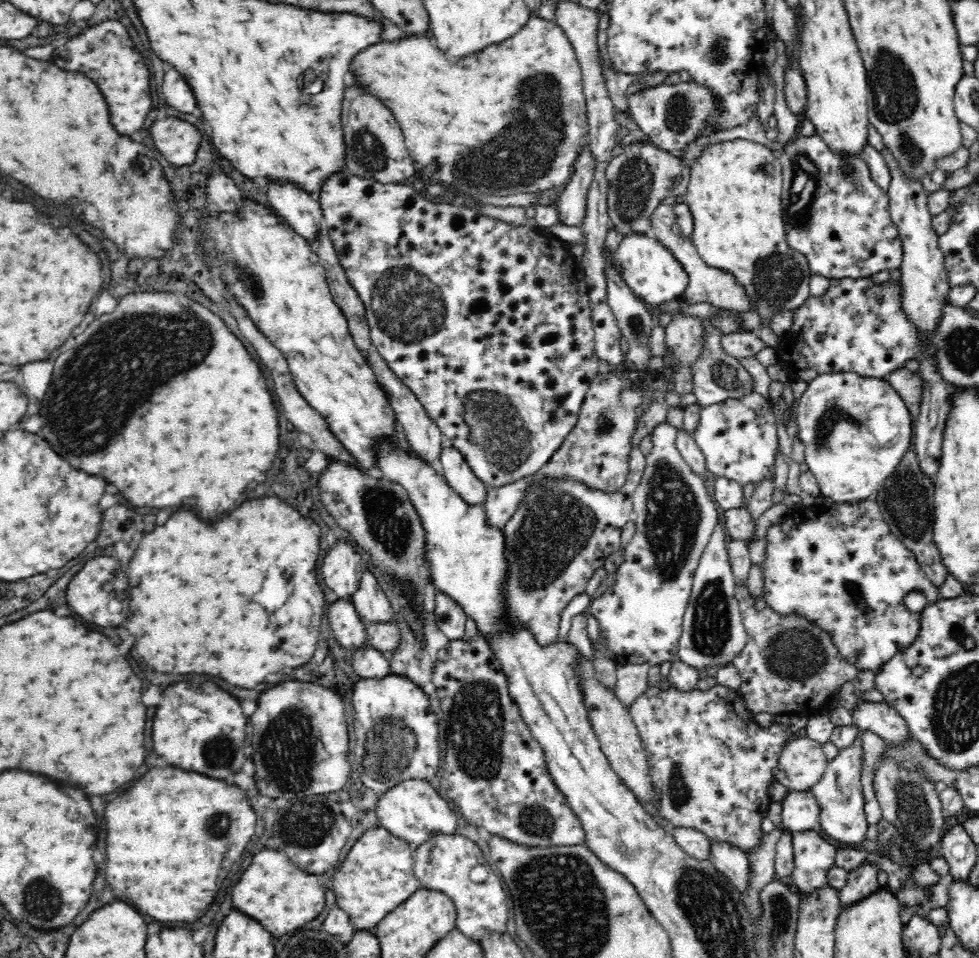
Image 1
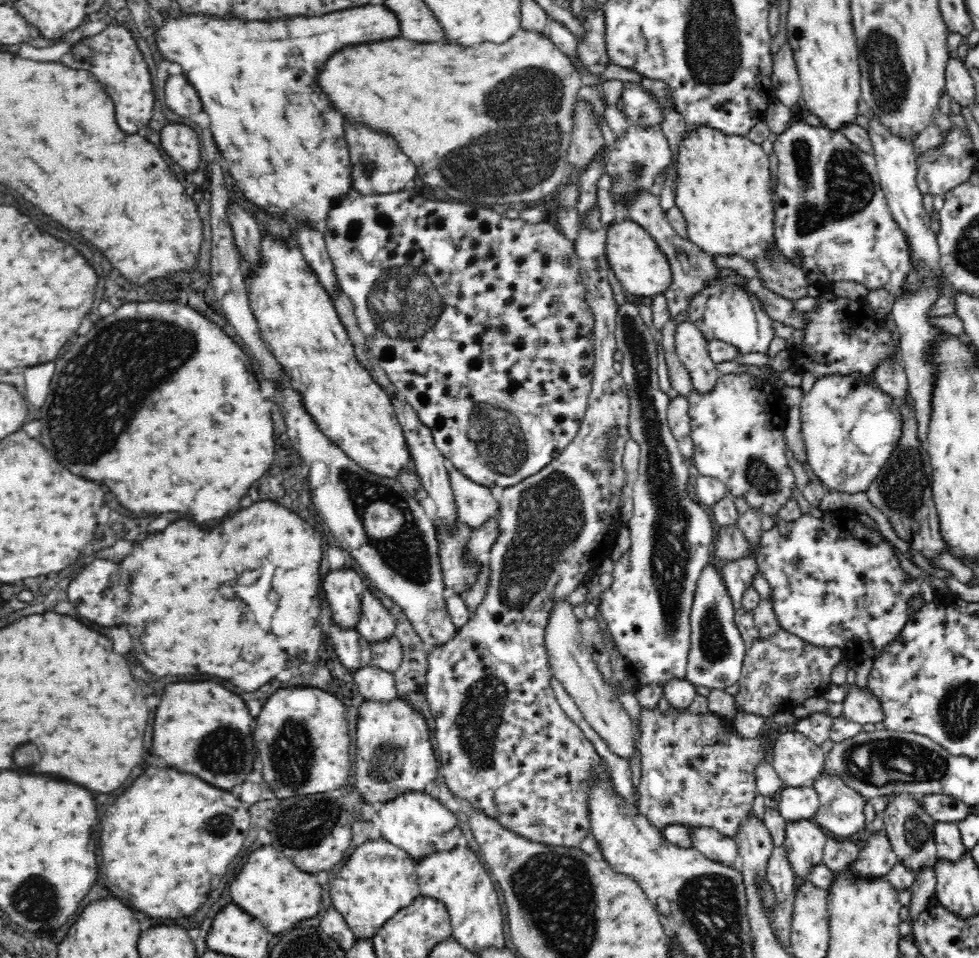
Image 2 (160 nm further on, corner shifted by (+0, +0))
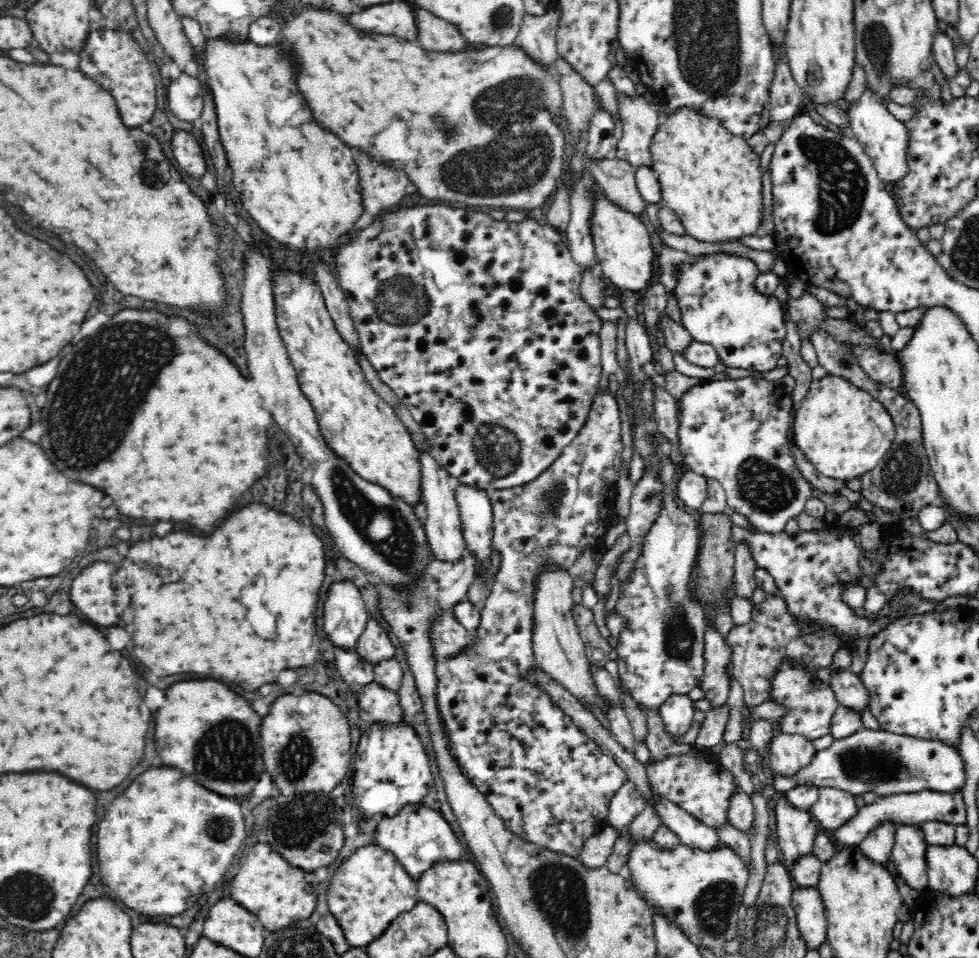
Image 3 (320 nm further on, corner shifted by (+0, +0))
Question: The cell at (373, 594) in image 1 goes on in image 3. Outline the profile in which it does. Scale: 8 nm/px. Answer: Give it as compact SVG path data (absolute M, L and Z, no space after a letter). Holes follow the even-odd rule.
M372 618L369 619L364 632L360 635L356 651L364 661L374 666L394 656L395 648L392 645L380 622Z

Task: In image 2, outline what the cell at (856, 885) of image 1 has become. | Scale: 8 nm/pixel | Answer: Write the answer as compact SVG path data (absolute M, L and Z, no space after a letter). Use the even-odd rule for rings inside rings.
M884 830L869 831L860 838L858 859L852 863L853 871L862 878L885 877L897 863L891 842Z

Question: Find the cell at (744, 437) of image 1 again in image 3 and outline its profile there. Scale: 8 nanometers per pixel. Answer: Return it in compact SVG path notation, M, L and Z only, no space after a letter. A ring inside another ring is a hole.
M740 378L740 380L718 380L718 382L710 382L704 386L692 386L686 390L681 398L682 420L679 424L678 432L678 448L683 458L681 461L686 465L686 469L694 471L703 477L713 478L714 481L720 482L724 492L726 493L726 505L732 508L738 514L745 516L750 528L754 532L766 534L780 534L780 530L784 530L786 523L789 520L796 520L799 514L805 510L806 501L813 496L813 486L809 480L804 478L804 475L795 463L791 455L789 446L791 445L790 436L792 436L793 418L796 410L793 398L790 393L786 393L781 382L769 382L768 380L752 380L752 378Z

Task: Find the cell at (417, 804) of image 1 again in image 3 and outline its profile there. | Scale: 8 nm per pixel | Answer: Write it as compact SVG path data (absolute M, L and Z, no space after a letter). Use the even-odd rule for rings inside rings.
M408 803L393 817L384 817L375 830L376 844L392 851L400 865L414 880L436 862L454 862L462 858L462 844L450 824L436 811L422 803Z

